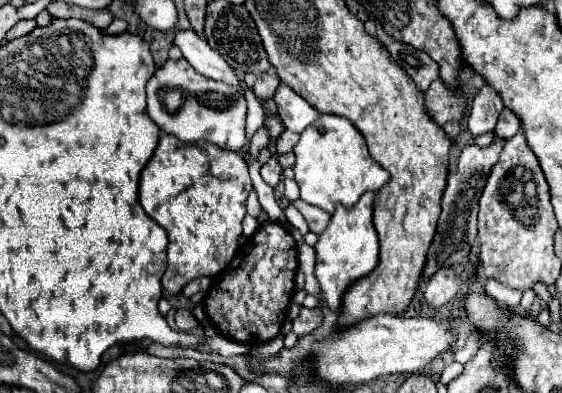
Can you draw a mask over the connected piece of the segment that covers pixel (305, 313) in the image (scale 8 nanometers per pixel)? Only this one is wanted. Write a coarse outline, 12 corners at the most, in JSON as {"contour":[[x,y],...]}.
{"contour":[[302,307],[292,321],[298,337],[322,325],[322,309]]}

